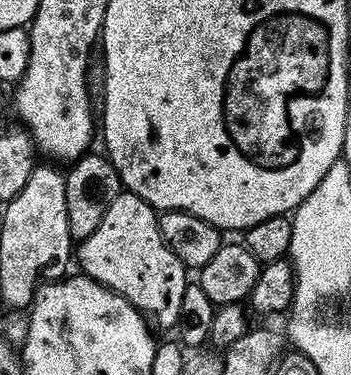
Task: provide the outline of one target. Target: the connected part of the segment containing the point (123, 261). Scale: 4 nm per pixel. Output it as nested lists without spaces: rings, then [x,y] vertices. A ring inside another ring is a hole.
[[[120,192],[105,208],[105,217],[97,229],[77,246],[77,266],[86,277],[120,294],[154,325],[167,330],[178,327],[181,296],[189,284],[189,271],[173,256],[159,227],[159,214],[141,196]]]

